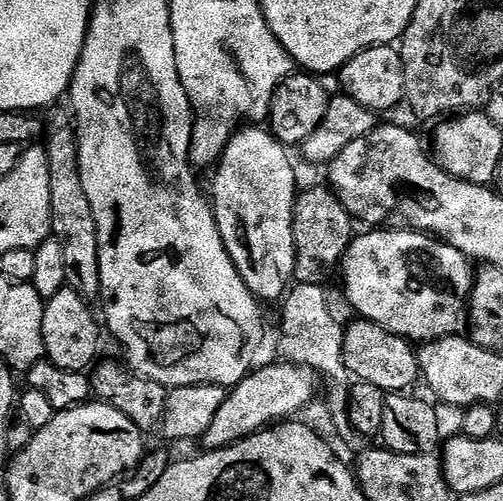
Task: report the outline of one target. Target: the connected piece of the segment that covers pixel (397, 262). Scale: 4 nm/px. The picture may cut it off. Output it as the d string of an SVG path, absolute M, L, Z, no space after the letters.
M369 229L366 235L358 234L341 261L339 271L345 274L343 290L354 312L360 318L370 319L410 341L442 339L458 334L463 327L469 295L473 292L475 271L470 260L459 249L438 241L432 235L412 229L385 230L389 229Z

